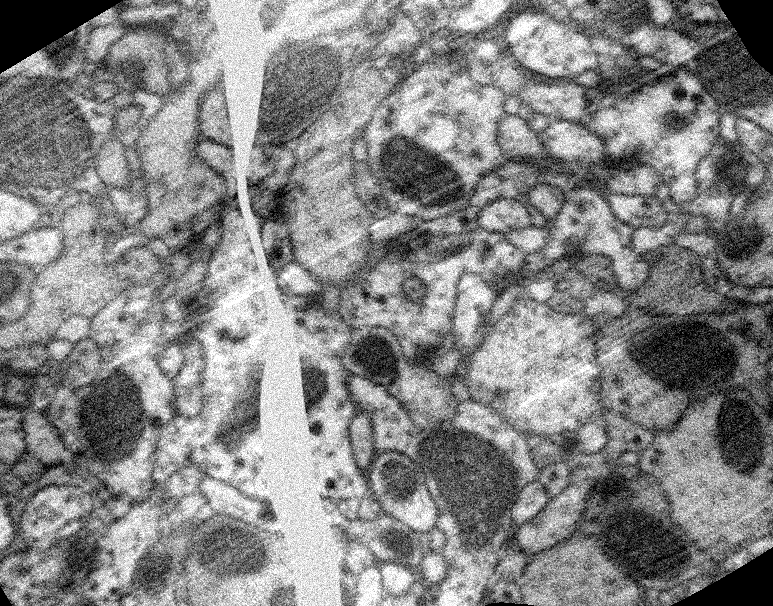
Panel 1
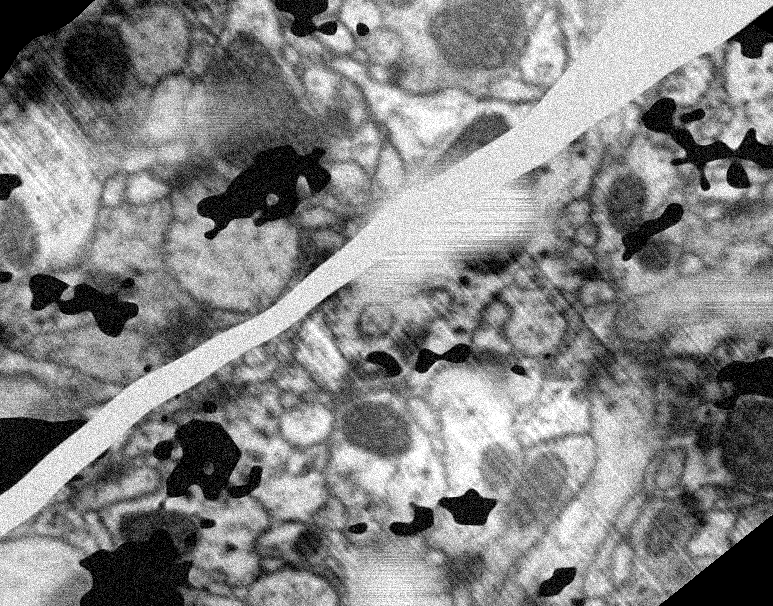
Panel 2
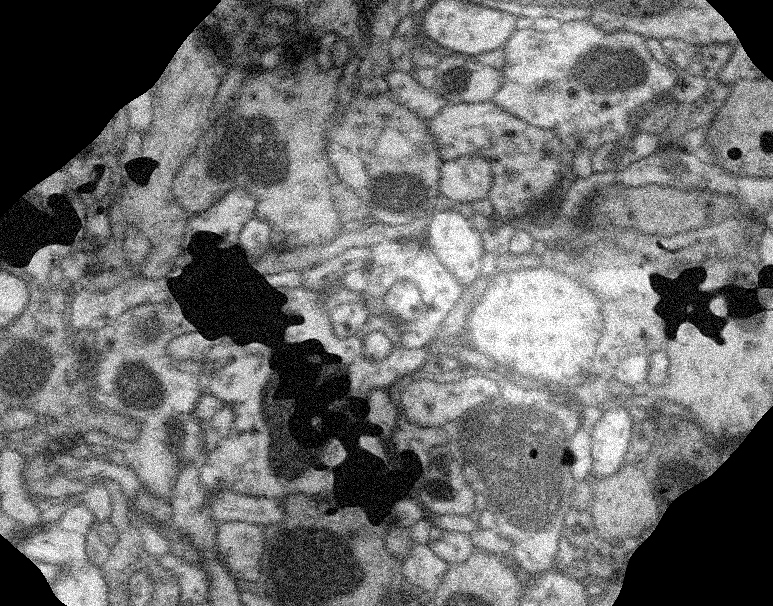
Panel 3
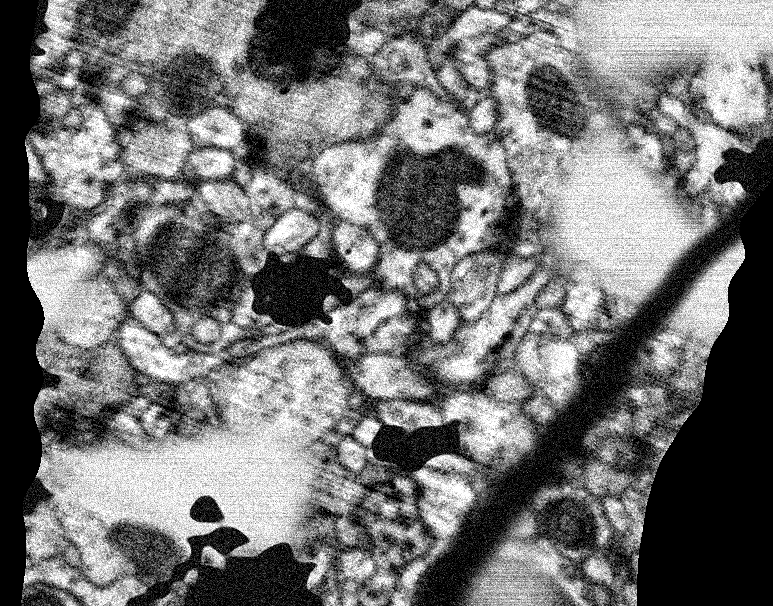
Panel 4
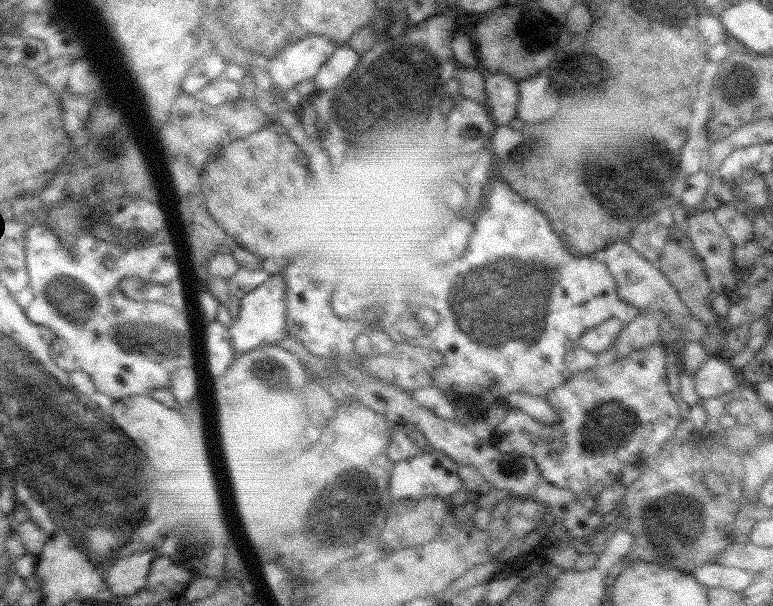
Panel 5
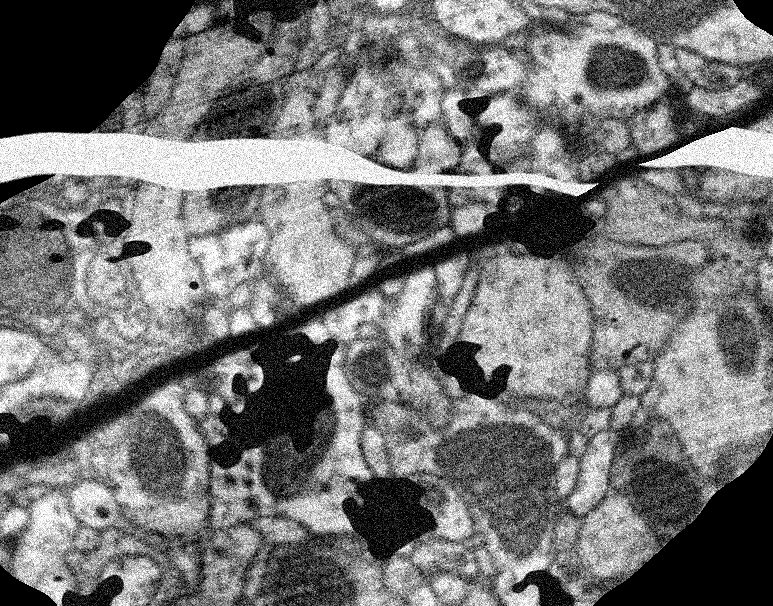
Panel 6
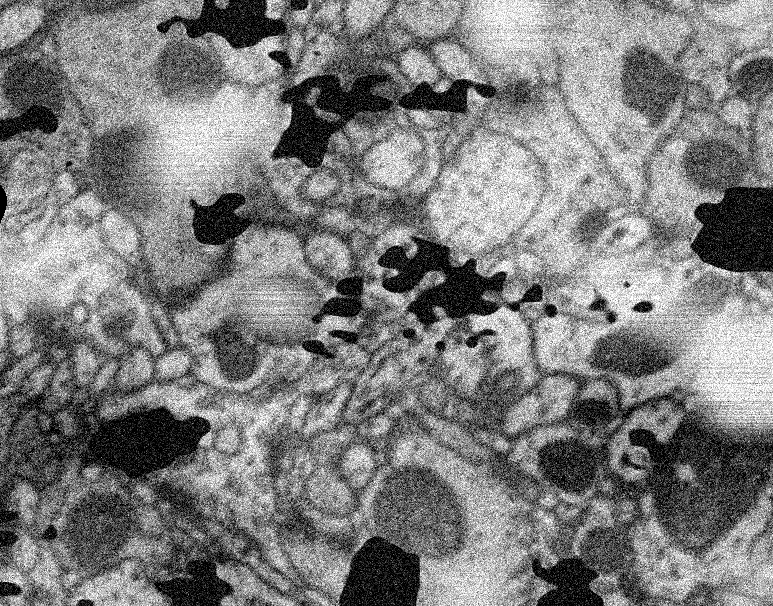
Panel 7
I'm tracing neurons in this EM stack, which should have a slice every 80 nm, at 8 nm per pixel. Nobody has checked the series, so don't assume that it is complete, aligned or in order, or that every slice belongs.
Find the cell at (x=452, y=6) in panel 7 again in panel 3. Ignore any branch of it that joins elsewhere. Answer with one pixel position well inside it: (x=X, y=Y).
(x=623, y=505)

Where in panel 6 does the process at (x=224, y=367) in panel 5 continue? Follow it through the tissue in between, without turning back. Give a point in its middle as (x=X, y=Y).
(x=413, y=325)

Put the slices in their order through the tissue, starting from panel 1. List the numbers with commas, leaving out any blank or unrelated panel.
1, 6, 2, 3, 5, 4, 7

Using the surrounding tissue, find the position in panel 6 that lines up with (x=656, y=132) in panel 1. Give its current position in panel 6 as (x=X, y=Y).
(x=602, y=80)

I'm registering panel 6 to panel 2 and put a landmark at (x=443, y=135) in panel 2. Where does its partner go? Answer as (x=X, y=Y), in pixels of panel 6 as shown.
(x=328, y=478)

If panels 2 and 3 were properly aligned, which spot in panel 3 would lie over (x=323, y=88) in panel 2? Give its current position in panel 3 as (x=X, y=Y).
(x=458, y=496)

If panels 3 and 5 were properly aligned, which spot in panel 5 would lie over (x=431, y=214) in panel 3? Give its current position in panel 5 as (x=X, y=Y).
(x=265, y=345)

